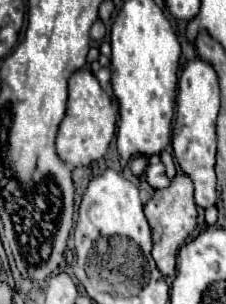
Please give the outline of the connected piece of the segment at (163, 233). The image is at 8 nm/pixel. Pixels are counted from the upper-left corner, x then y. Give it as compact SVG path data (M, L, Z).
M175 174L171 184L163 190L155 190L151 200L143 206L153 232L153 258L163 276L175 274L175 256L179 246L189 238L197 226L197 208L193 202L193 182L187 174Z

